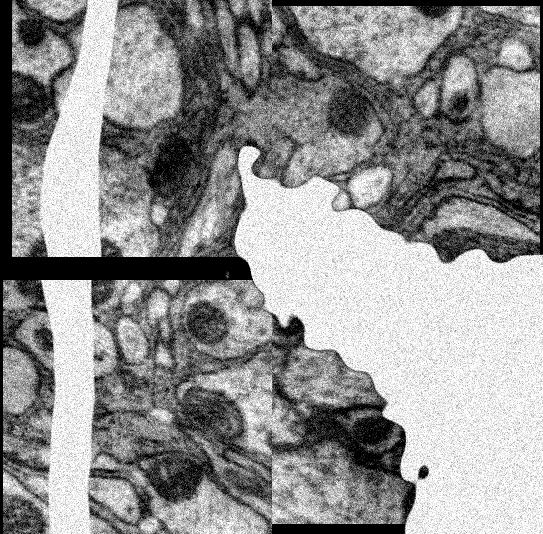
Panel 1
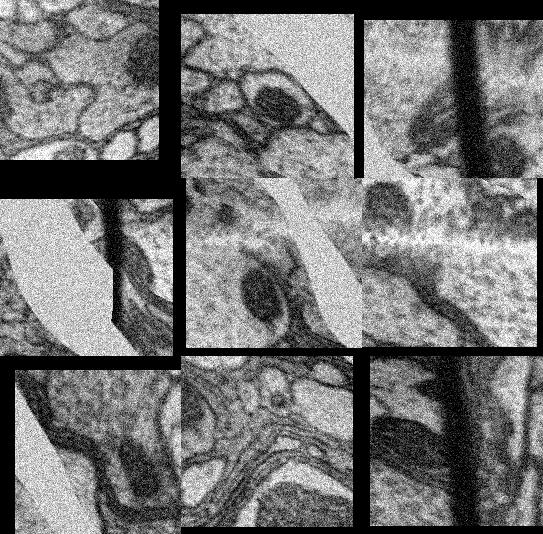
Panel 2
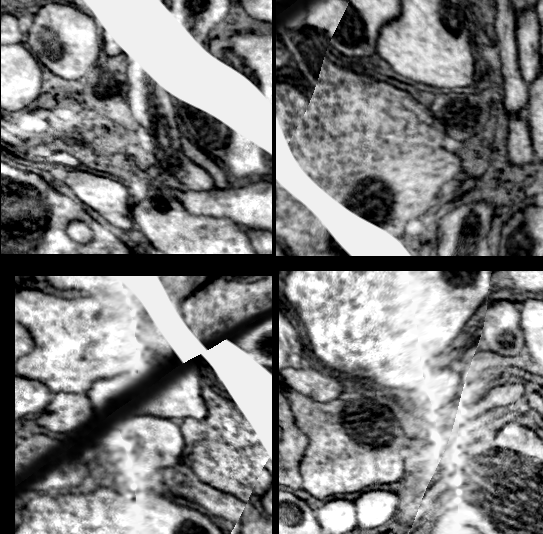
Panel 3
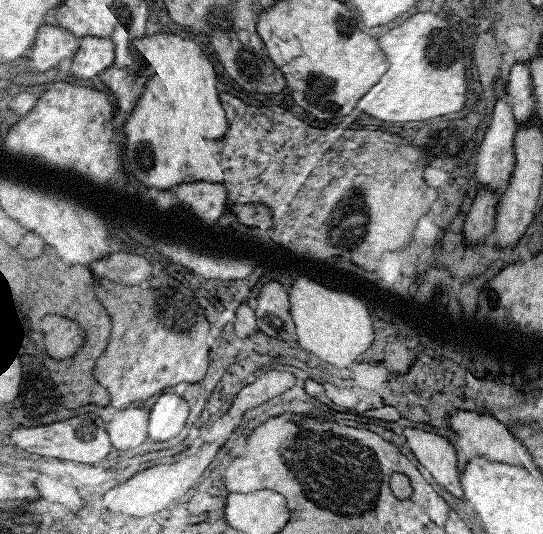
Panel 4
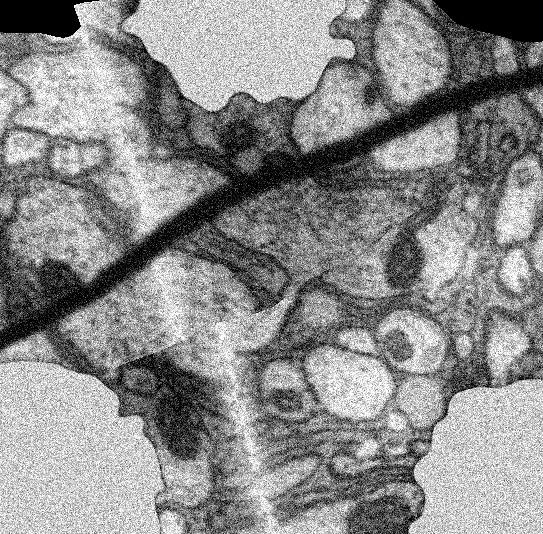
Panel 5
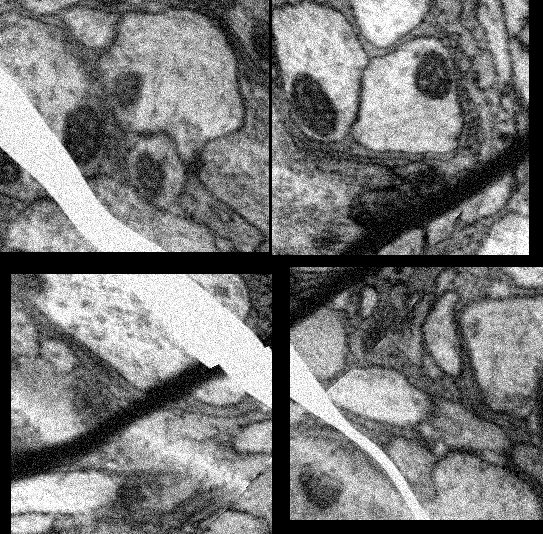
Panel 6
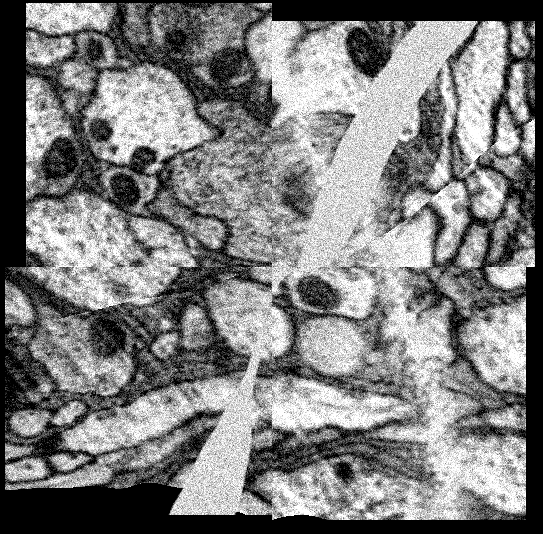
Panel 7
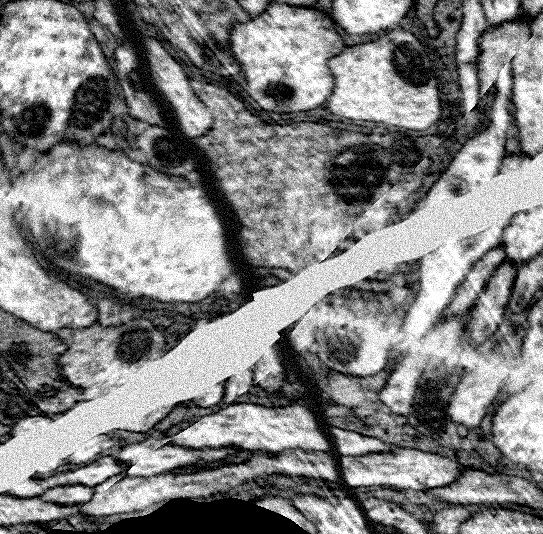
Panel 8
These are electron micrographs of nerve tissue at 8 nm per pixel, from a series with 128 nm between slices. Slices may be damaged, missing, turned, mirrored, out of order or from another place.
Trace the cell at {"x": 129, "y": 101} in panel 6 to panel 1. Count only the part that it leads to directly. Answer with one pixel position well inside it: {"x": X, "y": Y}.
{"x": 336, "y": 369}

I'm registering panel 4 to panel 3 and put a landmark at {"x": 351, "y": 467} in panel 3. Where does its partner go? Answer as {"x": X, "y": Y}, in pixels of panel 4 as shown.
{"x": 158, "y": 355}

